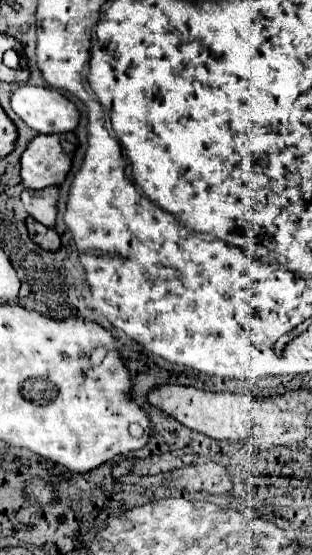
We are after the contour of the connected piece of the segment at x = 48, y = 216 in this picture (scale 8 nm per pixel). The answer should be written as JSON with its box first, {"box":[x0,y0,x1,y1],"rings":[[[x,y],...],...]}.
{"box":[21,186,59,228],"rings":[[[55,186],[43,188],[43,190],[25,190],[21,194],[21,200],[27,208],[27,212],[41,222],[47,228],[55,226],[57,218],[57,200],[59,200],[59,190]]]}

